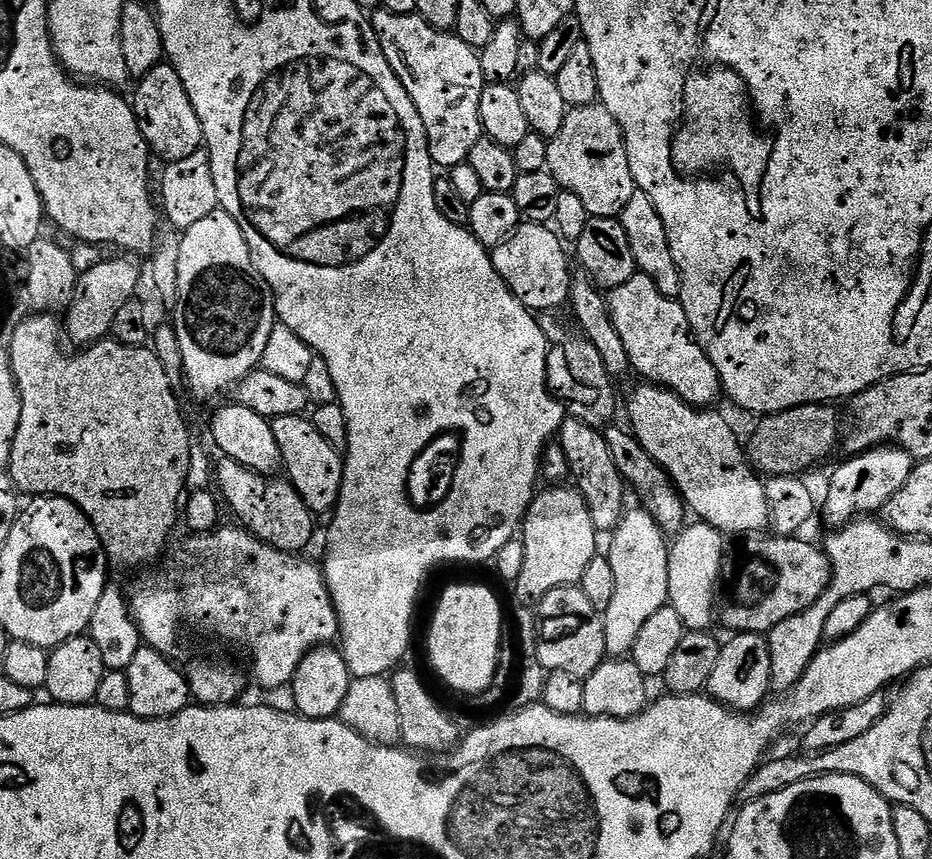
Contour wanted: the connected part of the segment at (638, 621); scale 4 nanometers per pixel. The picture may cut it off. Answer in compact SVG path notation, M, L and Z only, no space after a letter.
M639 506L625 511L620 525L611 533L606 555L614 570L614 599L602 614L606 653L612 658L629 655L642 626L668 604L668 549L665 533L649 513Z

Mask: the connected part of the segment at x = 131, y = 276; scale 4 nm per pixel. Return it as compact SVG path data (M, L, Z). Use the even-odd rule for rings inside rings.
M101 259L88 273L81 275L76 284L75 296L66 308L68 317L63 317L62 328L74 343L91 346L107 337L112 331L114 314L133 299L140 284L140 272L128 260Z

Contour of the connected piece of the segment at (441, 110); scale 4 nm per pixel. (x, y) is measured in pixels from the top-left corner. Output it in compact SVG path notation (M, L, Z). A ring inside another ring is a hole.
M376 10L371 13L370 28L380 46L381 54L402 82L406 94L410 94L422 118L424 136L428 139L428 153L433 165L437 169L451 170L454 166L465 163L470 150L474 150L474 146L482 139L480 99L486 85L477 49L466 46L466 42L462 42L462 38L458 38L451 31L440 32L431 28L418 14L407 16Z

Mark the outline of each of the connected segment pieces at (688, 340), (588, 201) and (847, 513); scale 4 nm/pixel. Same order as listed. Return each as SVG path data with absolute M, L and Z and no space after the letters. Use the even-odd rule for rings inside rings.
M643 274L611 289L606 299L612 325L618 330L618 338L622 338L622 346L626 346L635 375L644 376L640 378L658 388L667 388L693 406L712 406L716 399L721 399L718 374L696 343L679 299L662 295L656 283Z
M597 102L582 108L569 108L562 122L562 130L548 140L548 167L553 178L560 184L561 189L573 192L582 200L582 205L588 211L589 217L611 216L619 217L620 211L630 202L630 198L638 190L634 178L630 174L630 162L626 158L626 146L620 133L618 122L610 110Z
M895 446L869 448L867 452L855 453L845 464L836 468L828 480L828 493L824 496L824 520L829 529L835 530L854 520L883 513L886 502L906 486L914 461L909 452Z

